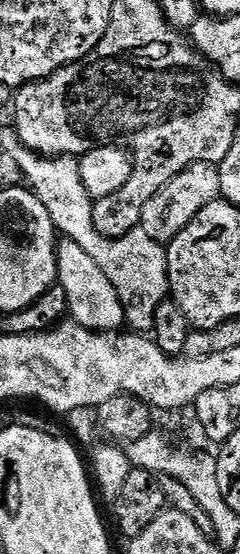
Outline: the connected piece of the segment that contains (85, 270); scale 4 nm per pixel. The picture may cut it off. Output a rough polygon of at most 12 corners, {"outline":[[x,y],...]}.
{"outline":[[60,238],[57,283],[72,320],[118,332],[123,302],[105,273]]}

